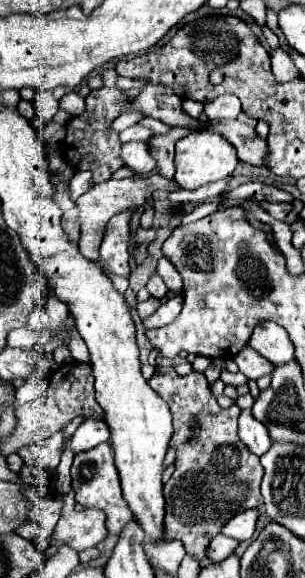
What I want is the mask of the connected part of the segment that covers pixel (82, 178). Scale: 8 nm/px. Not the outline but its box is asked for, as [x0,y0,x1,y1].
[69,170,95,200]

